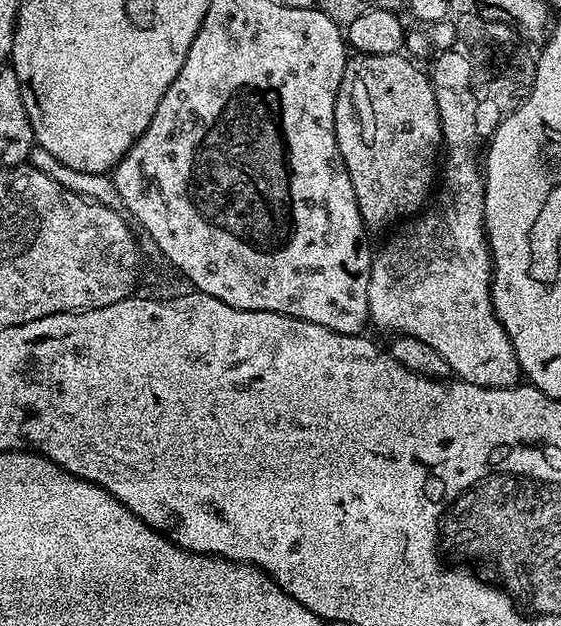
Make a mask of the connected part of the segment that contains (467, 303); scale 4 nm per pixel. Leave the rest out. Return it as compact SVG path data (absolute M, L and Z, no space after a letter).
M467 97L463 104L460 106L450 106L449 104L439 103L439 119L441 120L441 128L443 129L443 146L445 147L445 158L447 154L447 163L442 163L441 166L441 177L437 182L437 189L433 194L433 201L424 209L422 212L414 215L404 225L402 228L404 230L396 229L391 239L388 240L387 243L384 244L383 247L378 247L377 253L372 257L371 260L371 275L369 276L369 292L367 293L367 313L369 315L370 321L372 323L376 322L377 325L380 326L383 330L392 330L390 333L392 335L398 336L400 334L408 334L409 336L413 336L417 340L421 340L425 344L429 344L429 348L433 348L435 351L440 354L441 357L451 365L451 369L453 371L454 377L459 380L482 380L486 385L492 386L493 388L501 388L502 386L514 386L516 383L520 381L521 371L519 368L519 361L517 360L517 356L513 352L513 344L509 340L509 336L505 332L505 328L501 324L501 320L497 320L497 316L495 315L495 309L493 308L493 304L491 303L491 250L487 247L487 233L483 231L483 205L485 204L485 196L483 195L483 171L481 169L481 151L484 149L485 143L490 139L491 135L494 134L495 128L497 125L497 118L494 118L493 115L490 114L487 110L482 110L483 106L477 104L477 102L472 97Z

